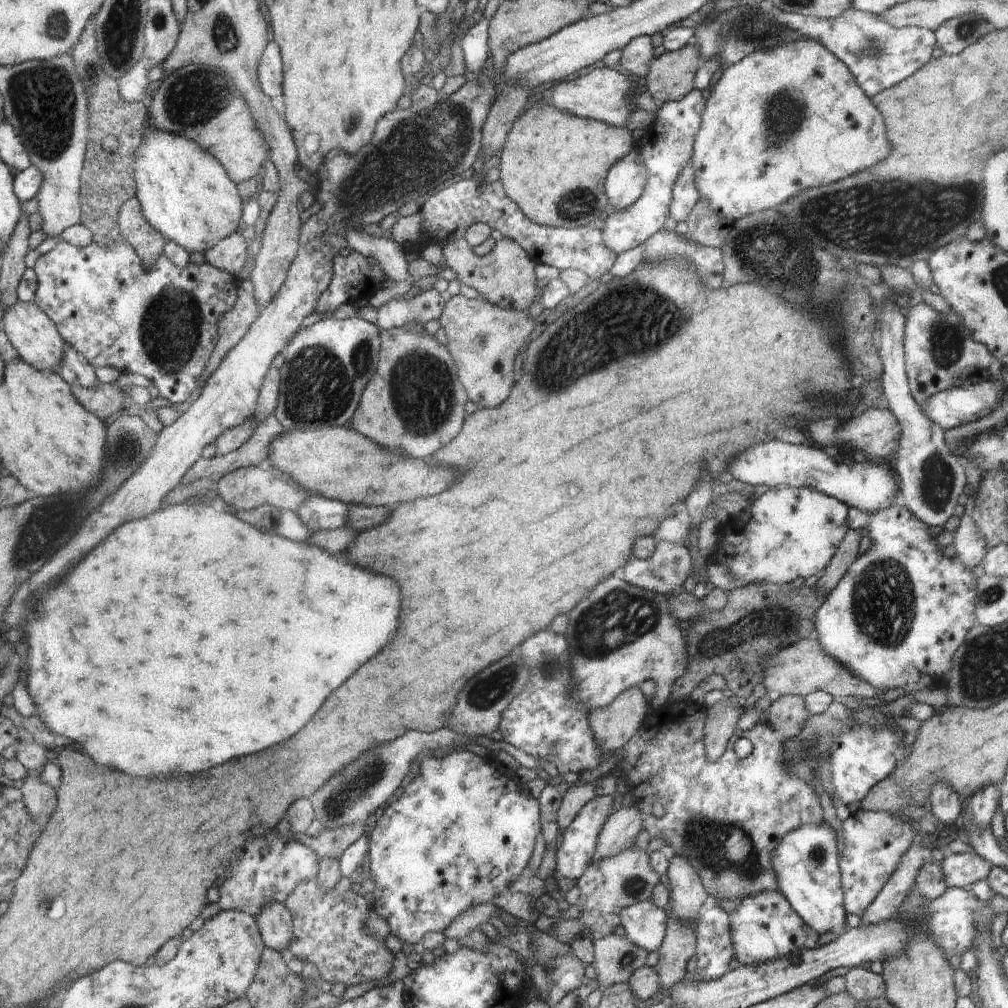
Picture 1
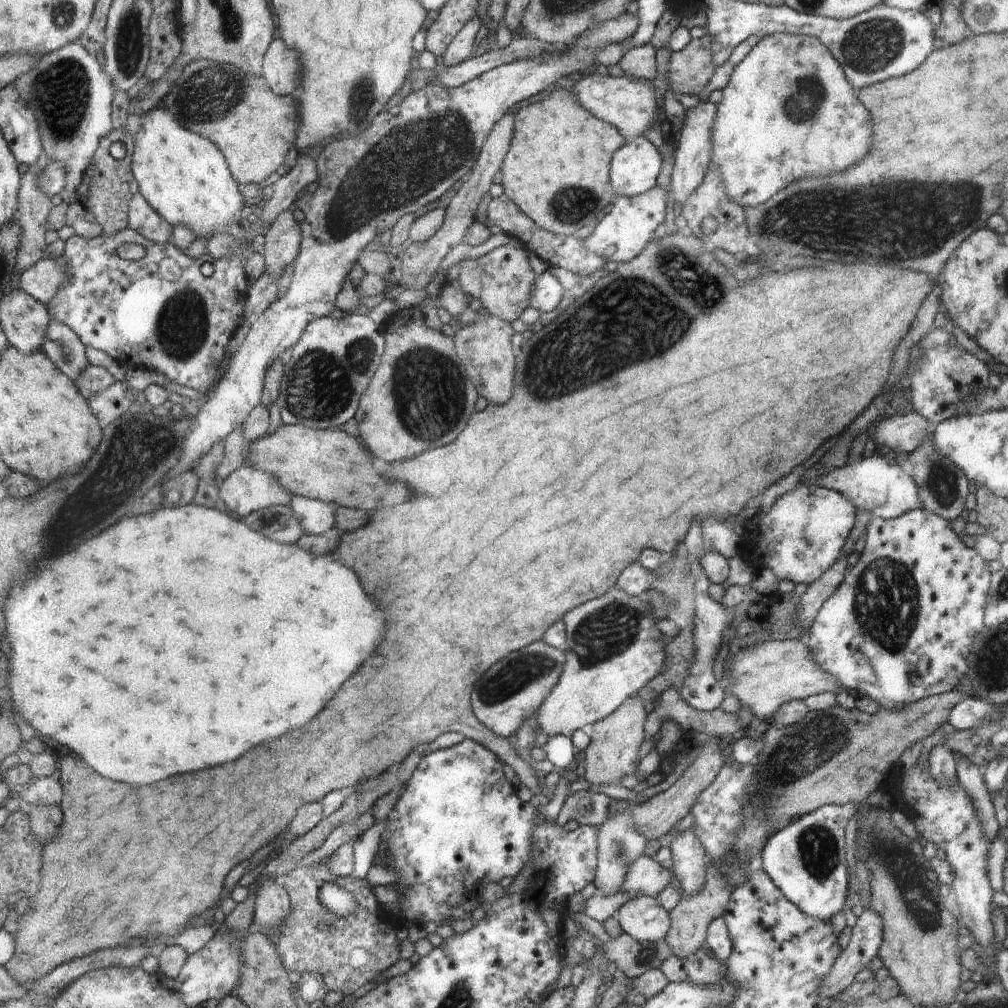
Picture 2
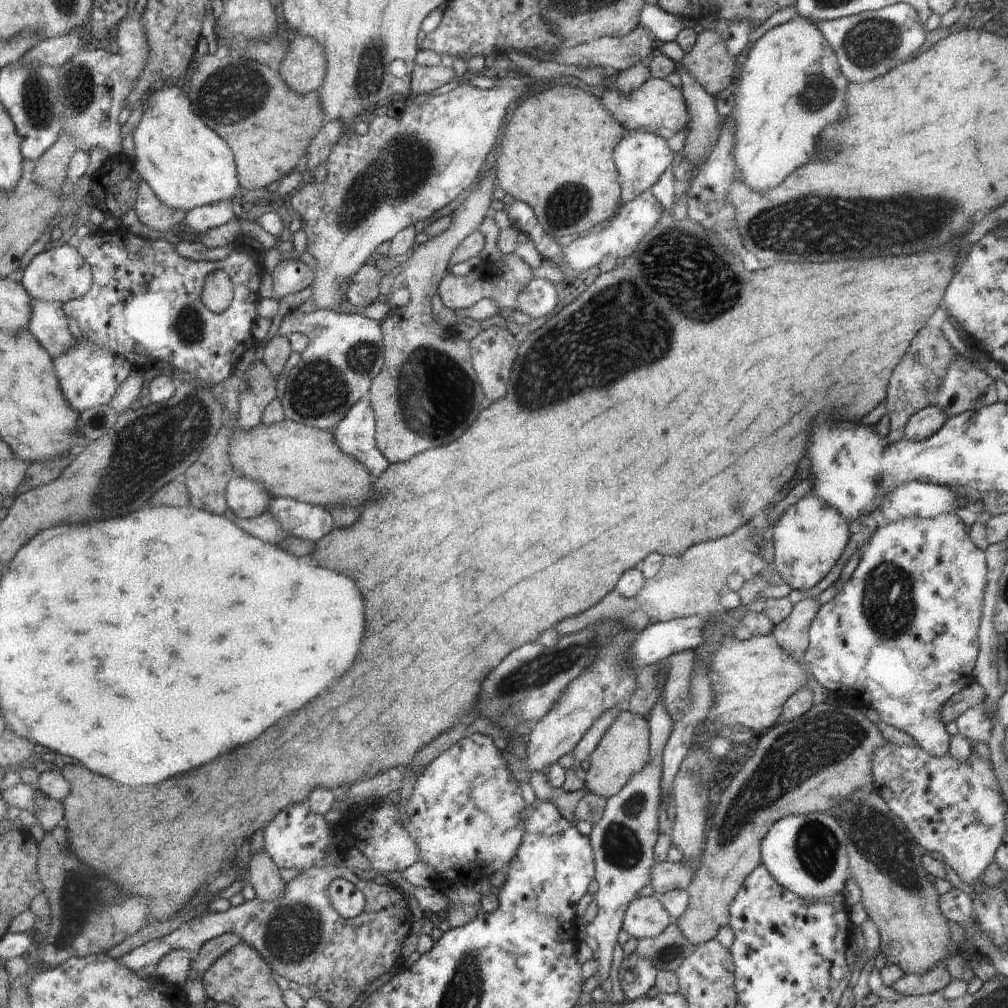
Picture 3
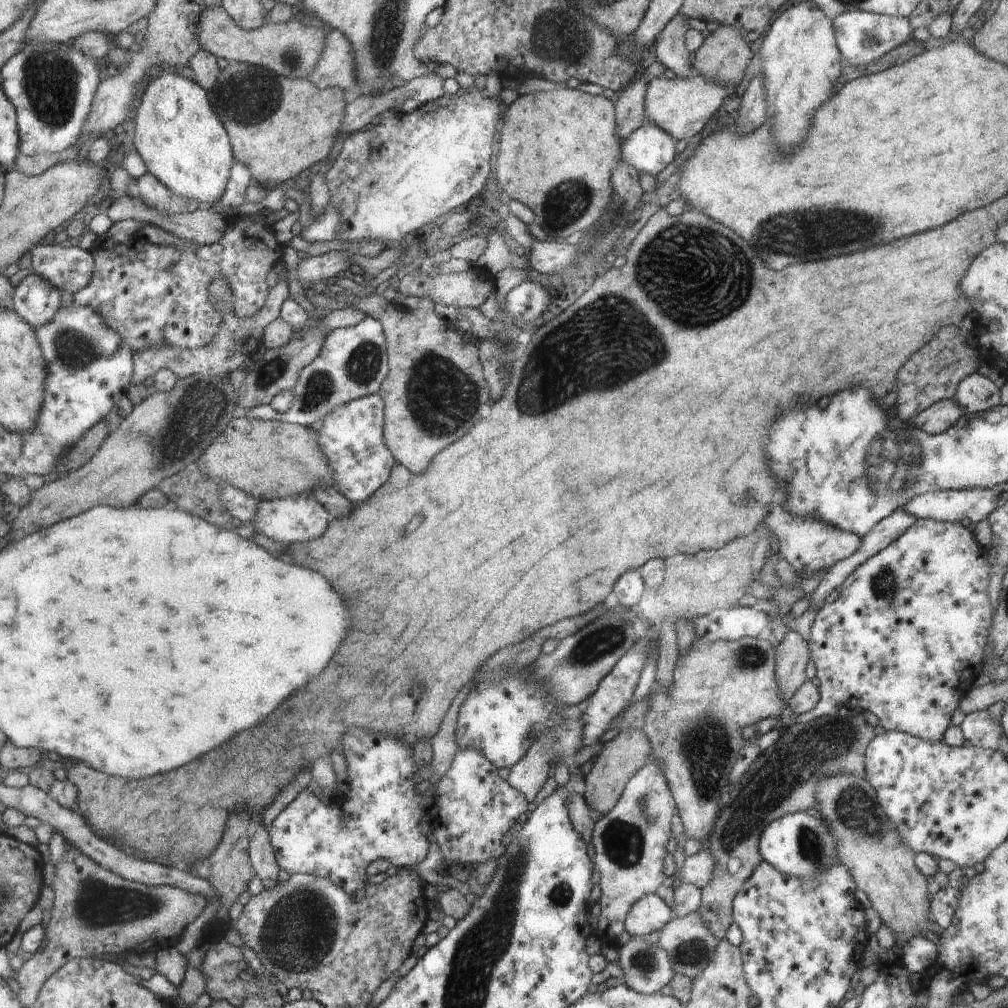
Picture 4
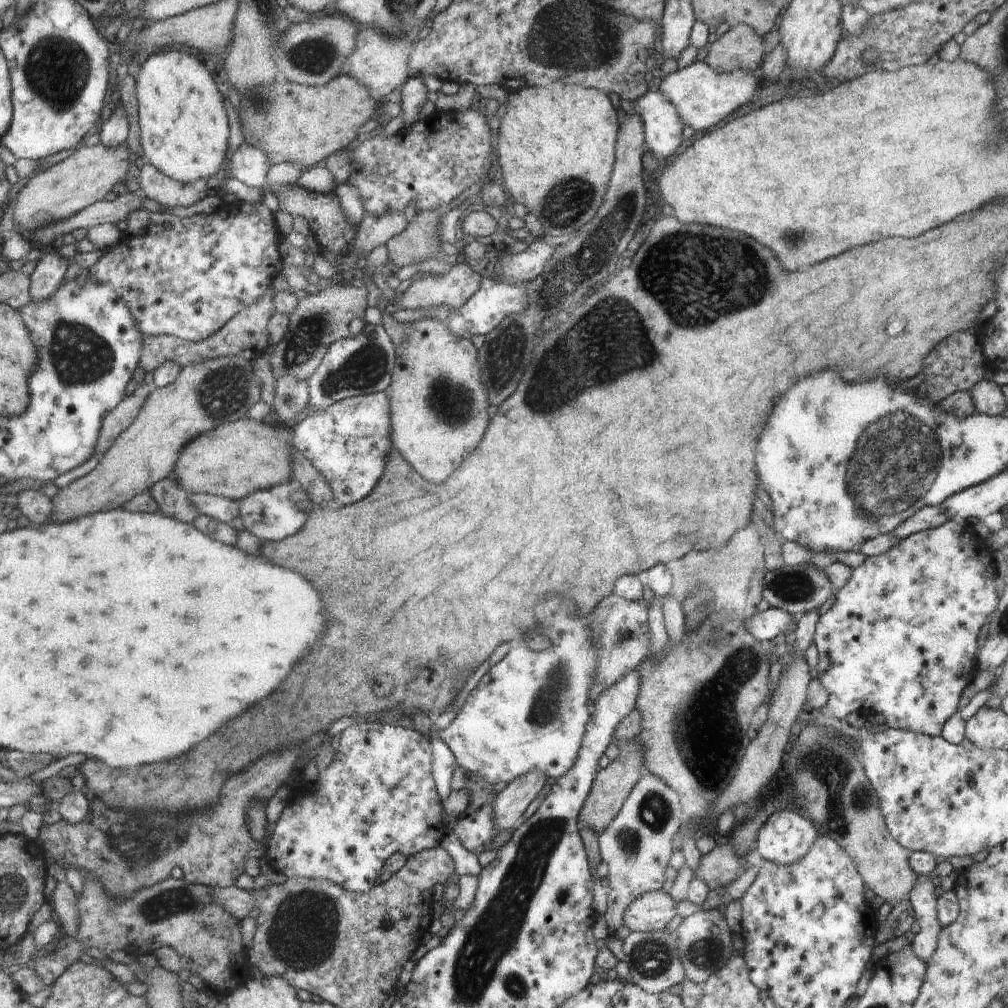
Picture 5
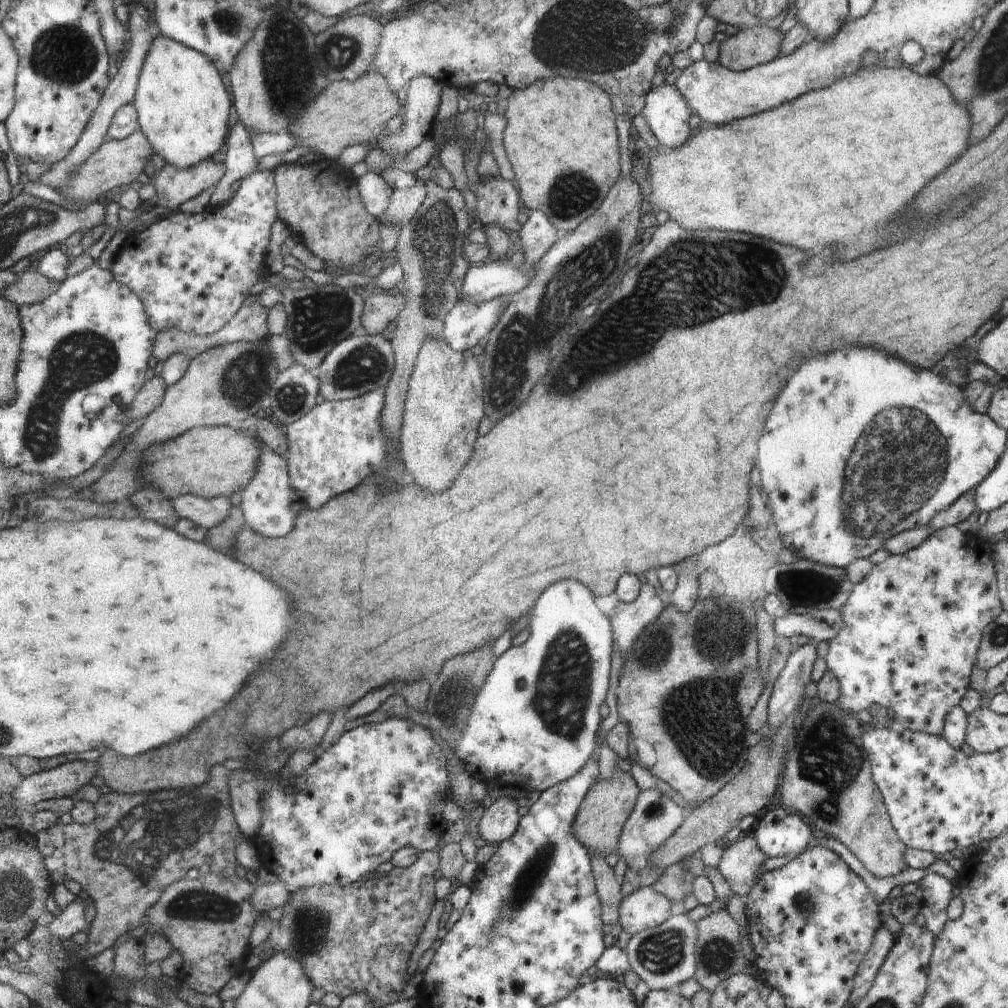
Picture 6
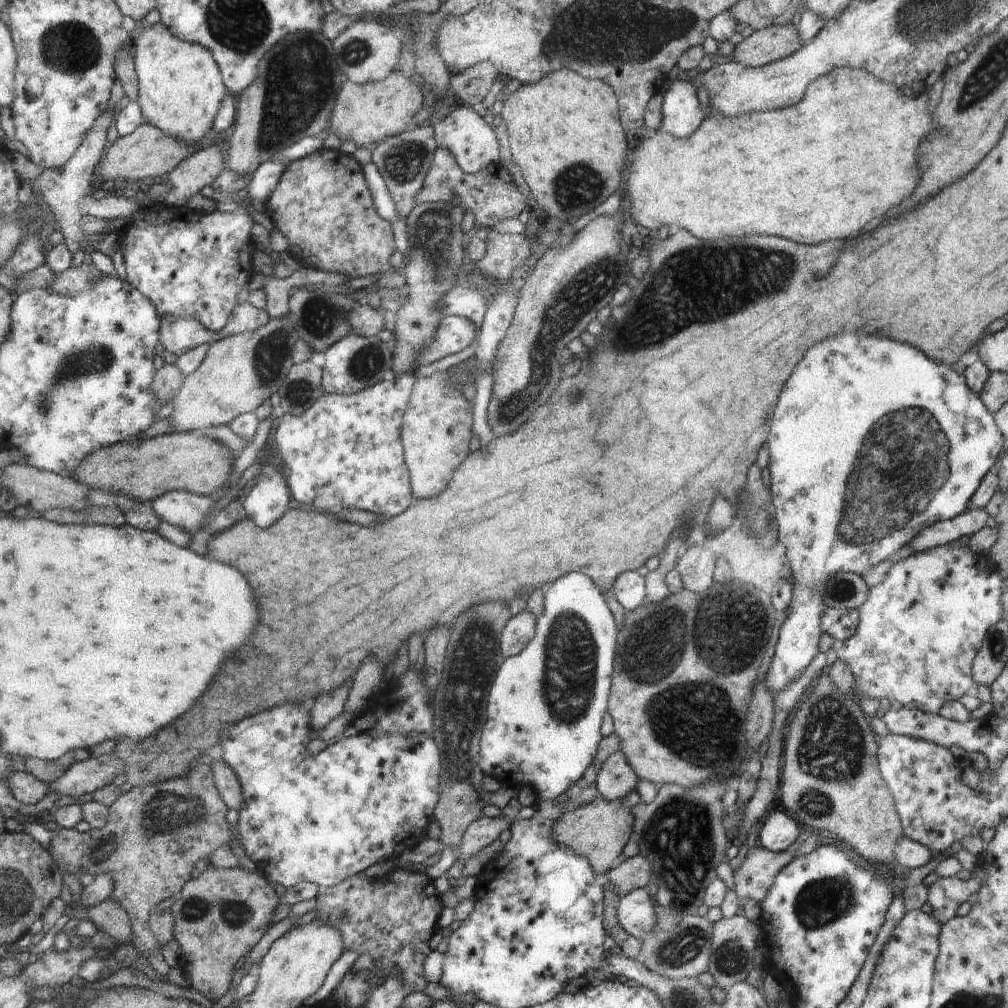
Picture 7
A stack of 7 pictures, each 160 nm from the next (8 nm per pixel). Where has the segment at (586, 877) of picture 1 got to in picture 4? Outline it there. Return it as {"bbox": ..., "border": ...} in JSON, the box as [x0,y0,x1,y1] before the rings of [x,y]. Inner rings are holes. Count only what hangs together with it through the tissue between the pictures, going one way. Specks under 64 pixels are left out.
{"bbox":[670,849,717,890],"border":[[[702,849],[694,855],[686,856],[684,865],[671,877],[670,883],[678,879],[682,883],[690,883],[701,890],[712,882],[717,867],[717,860],[710,849]]]}

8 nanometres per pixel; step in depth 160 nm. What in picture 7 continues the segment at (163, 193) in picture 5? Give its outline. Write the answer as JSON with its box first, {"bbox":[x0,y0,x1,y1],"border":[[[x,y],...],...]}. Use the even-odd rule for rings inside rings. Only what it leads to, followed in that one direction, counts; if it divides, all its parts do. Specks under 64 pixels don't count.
{"bbox":[164,144,227,208],"border":[[[221,144],[204,147],[170,173],[172,190],[164,204],[172,208],[187,206],[194,194],[200,194],[206,186],[214,187],[227,168]]]}

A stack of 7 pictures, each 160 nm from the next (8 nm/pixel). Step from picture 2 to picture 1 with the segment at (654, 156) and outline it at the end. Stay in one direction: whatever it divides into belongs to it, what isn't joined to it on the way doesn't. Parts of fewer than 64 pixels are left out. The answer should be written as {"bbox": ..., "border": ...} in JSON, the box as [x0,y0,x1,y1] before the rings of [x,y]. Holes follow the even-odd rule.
{"bbox":[606,150,648,210],"border":[[[635,150],[611,166],[606,178],[606,193],[614,210],[622,210],[634,204],[647,183],[648,171],[637,161]]]}

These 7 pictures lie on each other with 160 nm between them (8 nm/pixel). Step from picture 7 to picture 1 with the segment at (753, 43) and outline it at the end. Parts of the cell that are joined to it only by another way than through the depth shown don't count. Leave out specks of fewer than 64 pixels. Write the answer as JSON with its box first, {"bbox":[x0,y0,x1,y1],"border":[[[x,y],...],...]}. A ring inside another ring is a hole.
{"bbox":[646,44,705,103],"border":[[[687,44],[655,58],[646,76],[648,90],[657,103],[679,101],[695,88],[695,74],[705,64],[700,48]]]}

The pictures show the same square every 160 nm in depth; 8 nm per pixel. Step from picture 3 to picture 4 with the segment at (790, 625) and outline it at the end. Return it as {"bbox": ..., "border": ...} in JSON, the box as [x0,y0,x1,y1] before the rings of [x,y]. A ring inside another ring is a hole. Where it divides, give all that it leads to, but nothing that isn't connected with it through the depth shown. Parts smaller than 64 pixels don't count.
{"bbox":[776,631,810,702],"border":[[[789,631],[776,645],[778,683],[784,702],[789,702],[797,688],[808,679],[805,670],[810,659],[808,643],[796,631]]]}

